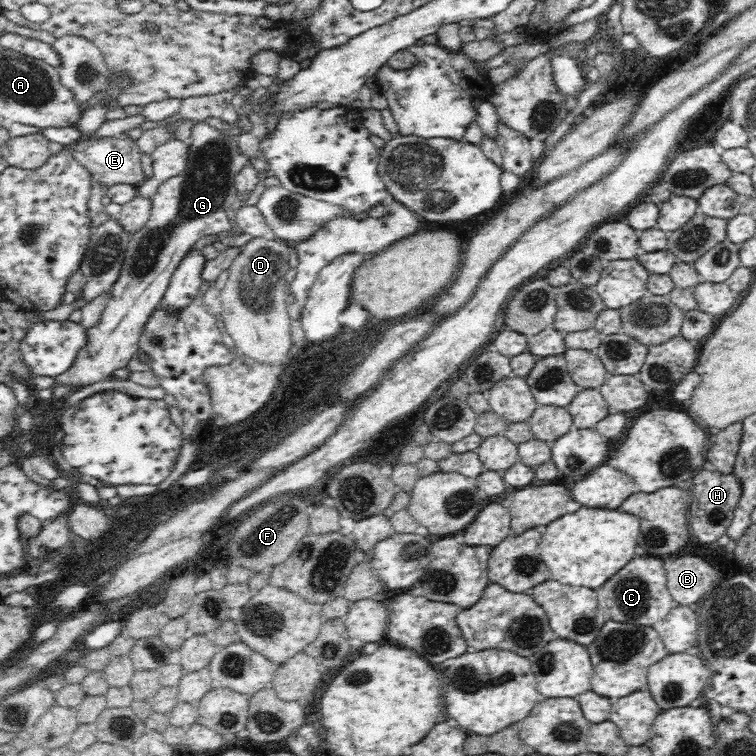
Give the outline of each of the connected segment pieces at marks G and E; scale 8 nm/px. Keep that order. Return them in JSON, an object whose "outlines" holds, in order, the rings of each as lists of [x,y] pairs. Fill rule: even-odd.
{"outlines":[[[[196,122],[187,139],[191,148],[188,167],[180,176],[162,183],[152,198],[152,210],[148,222],[132,233],[125,252],[123,267],[118,280],[111,288],[110,298],[102,312],[100,321],[88,329],[88,343],[80,348],[76,359],[67,372],[55,377],[55,384],[70,388],[70,394],[86,386],[107,379],[116,369],[128,367],[139,351],[139,332],[148,315],[161,304],[169,282],[180,261],[187,255],[198,238],[226,233],[234,227],[231,209],[237,198],[235,176],[248,162],[248,156],[240,153],[238,136],[224,134],[208,122]]],[[[99,137],[97,139],[76,140],[71,145],[71,155],[84,169],[88,170],[95,182],[104,186],[115,184],[131,184],[138,186],[144,182],[145,176],[142,171],[141,152],[136,140],[130,137]]]]}

